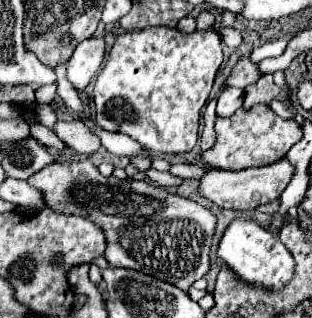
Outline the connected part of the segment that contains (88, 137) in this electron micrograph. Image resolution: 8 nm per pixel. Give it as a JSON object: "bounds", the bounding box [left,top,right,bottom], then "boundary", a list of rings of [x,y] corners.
{"bounds":[54,118,100,156],"boundary":[[[78,118],[74,122],[58,120],[58,124],[54,126],[54,132],[62,142],[70,144],[78,154],[90,156],[100,148],[98,136],[84,122],[80,122]]]}

